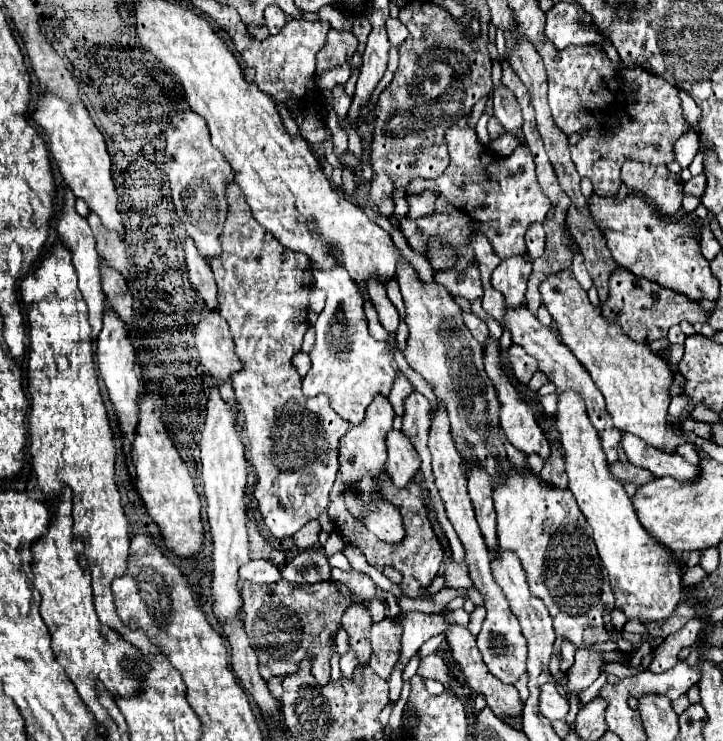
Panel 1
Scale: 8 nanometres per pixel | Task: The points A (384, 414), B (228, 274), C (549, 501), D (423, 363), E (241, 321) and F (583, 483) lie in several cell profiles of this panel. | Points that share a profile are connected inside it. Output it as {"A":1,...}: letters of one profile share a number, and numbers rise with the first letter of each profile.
{"A":1,"B":2,"C":3,"D":4,"E":2,"F":5}

